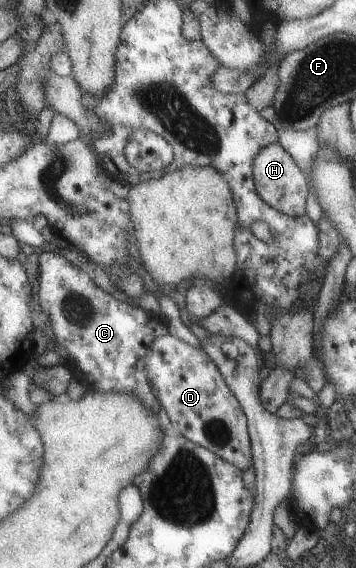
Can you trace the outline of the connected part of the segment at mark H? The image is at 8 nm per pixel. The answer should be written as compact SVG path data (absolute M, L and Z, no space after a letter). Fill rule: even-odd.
M276 141L259 151L252 163L253 179L260 198L273 209L297 217L305 214L308 197L308 180L296 163Z

